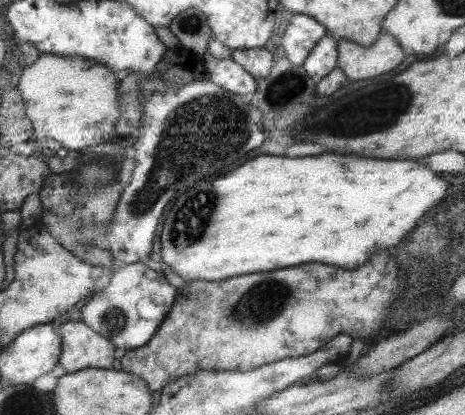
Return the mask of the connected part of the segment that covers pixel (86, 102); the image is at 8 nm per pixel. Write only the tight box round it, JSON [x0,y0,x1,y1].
[16,53,121,151]

